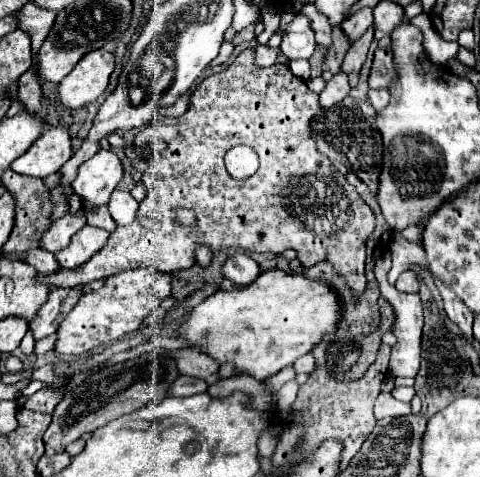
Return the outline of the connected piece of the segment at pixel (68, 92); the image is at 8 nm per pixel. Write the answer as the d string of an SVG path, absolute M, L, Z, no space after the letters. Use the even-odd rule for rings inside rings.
M106 49L90 51L80 63L60 81L60 99L70 109L86 107L96 101L108 87L108 79L116 67L114 53Z

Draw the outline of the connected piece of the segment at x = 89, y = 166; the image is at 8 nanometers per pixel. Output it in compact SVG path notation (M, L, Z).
M100 149L92 159L80 165L78 177L72 183L74 193L88 199L92 205L104 205L118 181L124 177L120 159L112 151Z

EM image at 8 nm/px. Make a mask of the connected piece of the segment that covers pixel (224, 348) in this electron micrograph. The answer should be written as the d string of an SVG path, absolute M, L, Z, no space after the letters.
M274 269L262 273L248 287L236 287L230 291L220 289L214 295L206 297L200 305L192 309L188 321L182 323L178 337L186 339L192 347L210 355L218 365L230 363L234 365L236 371L252 375L258 381L266 381L270 375L282 371L284 367L292 365L298 357L306 355L322 339L324 333L336 329L338 321L340 321L338 299L328 285L304 279L304 275L290 275Z

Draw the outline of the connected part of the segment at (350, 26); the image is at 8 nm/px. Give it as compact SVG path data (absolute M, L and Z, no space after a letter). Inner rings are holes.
M364 7L364 9L356 11L352 17L344 19L340 27L344 29L344 33L348 35L348 39L350 39L350 43L352 43L352 41L356 41L358 37L364 35L364 31L372 25L372 21L374 21L372 9L370 9L370 7Z

